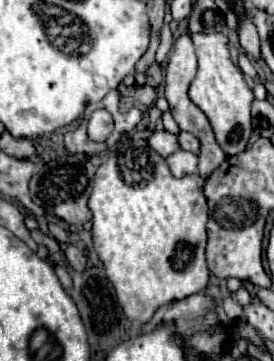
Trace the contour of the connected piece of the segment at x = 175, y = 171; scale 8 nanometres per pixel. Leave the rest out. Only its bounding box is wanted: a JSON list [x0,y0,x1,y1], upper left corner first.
[166,151,198,177]

